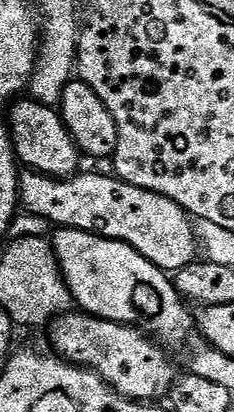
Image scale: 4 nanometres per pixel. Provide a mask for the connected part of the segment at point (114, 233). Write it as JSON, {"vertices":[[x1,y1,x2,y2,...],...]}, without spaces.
{"vertices":[[26,171,18,178,18,195,21,208,51,221,54,227,74,228,80,231,98,233,112,240,122,240,134,247,145,259,161,267,181,267,192,263,199,256,200,244,195,222,172,199,144,187,136,187,127,181,106,173,85,173,79,171,68,177,50,177,47,173]]}

